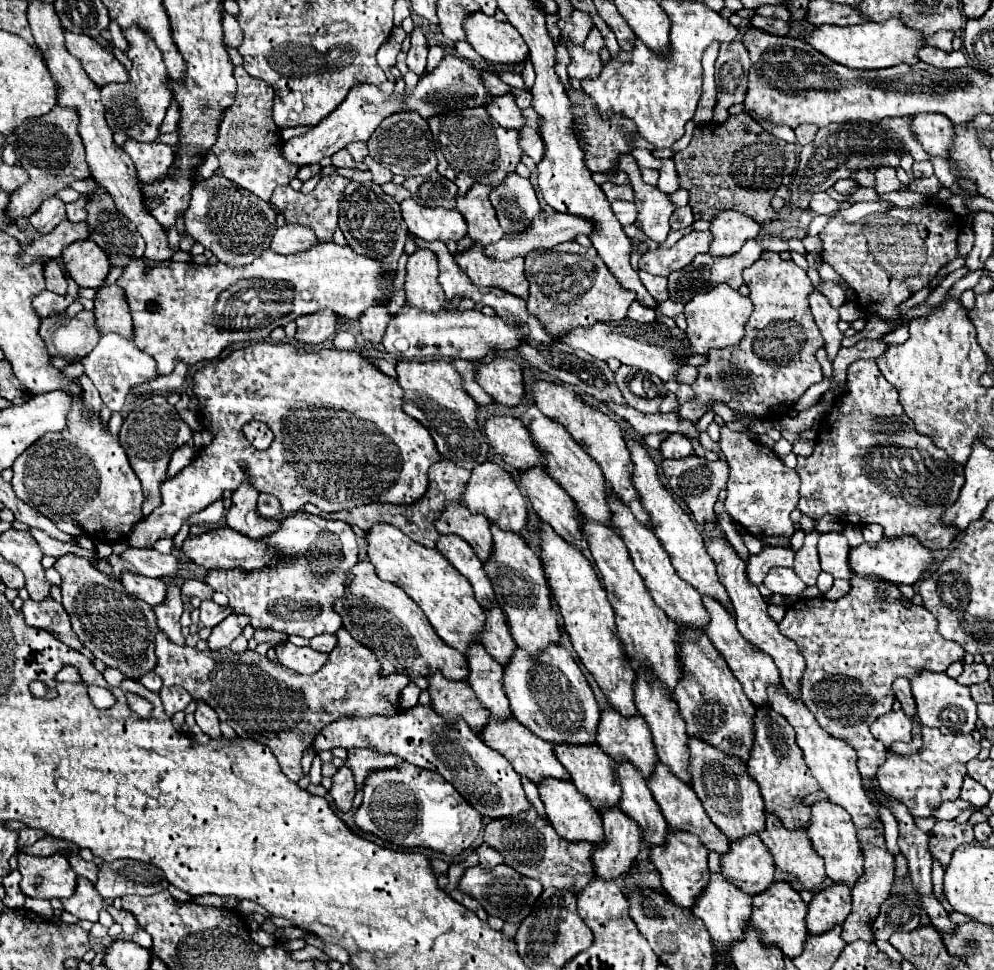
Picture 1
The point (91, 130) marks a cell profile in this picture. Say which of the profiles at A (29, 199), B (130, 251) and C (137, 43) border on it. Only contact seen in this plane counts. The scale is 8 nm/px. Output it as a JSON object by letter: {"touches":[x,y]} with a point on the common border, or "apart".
{"A":{"touches":[78,135]},"B":{"touches":[125,215]},"C":{"touches":[104,110]}}

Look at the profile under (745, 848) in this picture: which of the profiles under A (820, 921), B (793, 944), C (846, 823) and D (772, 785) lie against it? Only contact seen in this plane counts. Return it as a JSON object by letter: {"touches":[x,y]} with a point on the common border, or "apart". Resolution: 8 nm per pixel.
{"A":"apart","B":{"touches":[765,890]},"C":"apart","D":"apart"}

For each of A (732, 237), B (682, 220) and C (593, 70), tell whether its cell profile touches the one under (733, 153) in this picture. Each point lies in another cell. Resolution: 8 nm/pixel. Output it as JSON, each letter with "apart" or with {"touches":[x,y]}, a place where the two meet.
{"A":{"touches":[742,212]},"B":{"touches":[692,212]},"C":"apart"}

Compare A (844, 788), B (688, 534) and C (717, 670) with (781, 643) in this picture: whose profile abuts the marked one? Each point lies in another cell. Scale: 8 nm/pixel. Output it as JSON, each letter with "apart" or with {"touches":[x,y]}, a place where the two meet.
{"A":{"touches":[788,695]},"B":{"touches":[717,572]},"C":"apart"}

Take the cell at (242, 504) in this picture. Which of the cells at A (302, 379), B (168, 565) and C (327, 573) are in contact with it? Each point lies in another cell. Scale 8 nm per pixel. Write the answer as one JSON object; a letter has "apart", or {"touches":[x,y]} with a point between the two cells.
{"A":{"touches":[249,483]},"B":"apart","C":{"touches":[275,530]}}

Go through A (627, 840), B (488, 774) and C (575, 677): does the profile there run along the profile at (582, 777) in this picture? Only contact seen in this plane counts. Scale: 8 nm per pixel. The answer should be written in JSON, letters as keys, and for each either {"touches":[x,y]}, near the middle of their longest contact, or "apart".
{"A":{"touches":[609,807]},"B":"apart","C":{"touches":[575,745]}}

